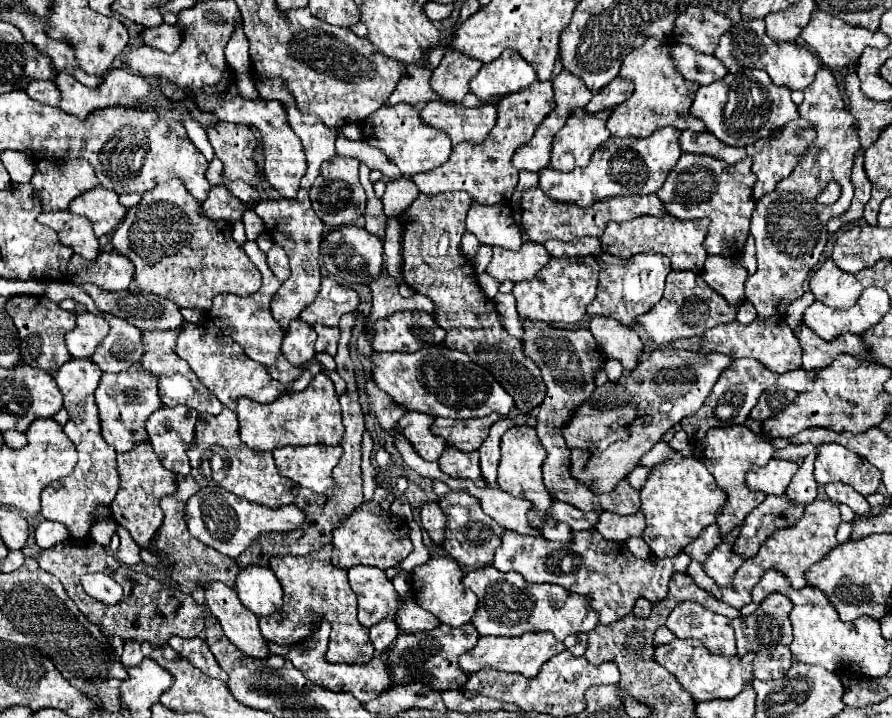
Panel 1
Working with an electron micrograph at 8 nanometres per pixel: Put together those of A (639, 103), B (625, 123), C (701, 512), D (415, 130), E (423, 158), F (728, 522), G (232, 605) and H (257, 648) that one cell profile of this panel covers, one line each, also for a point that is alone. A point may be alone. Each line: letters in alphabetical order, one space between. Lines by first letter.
A B
C
D E
F
G H

